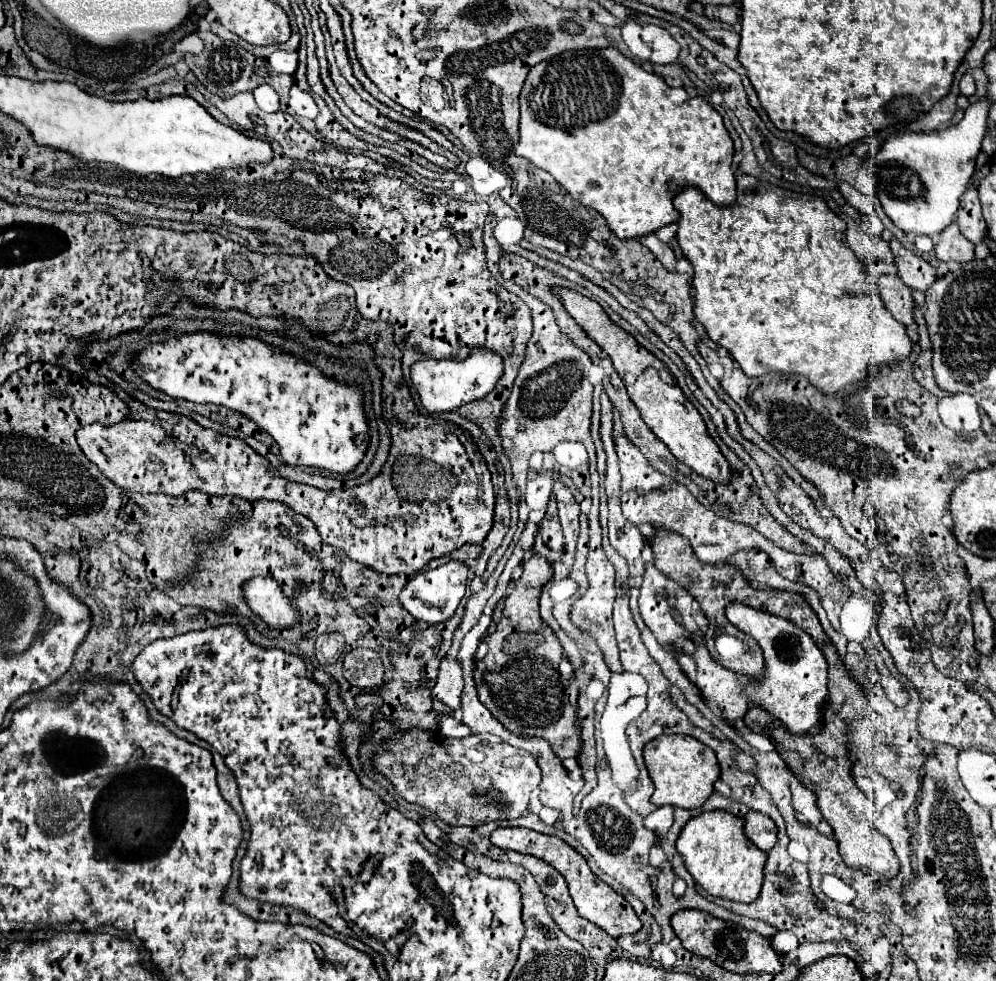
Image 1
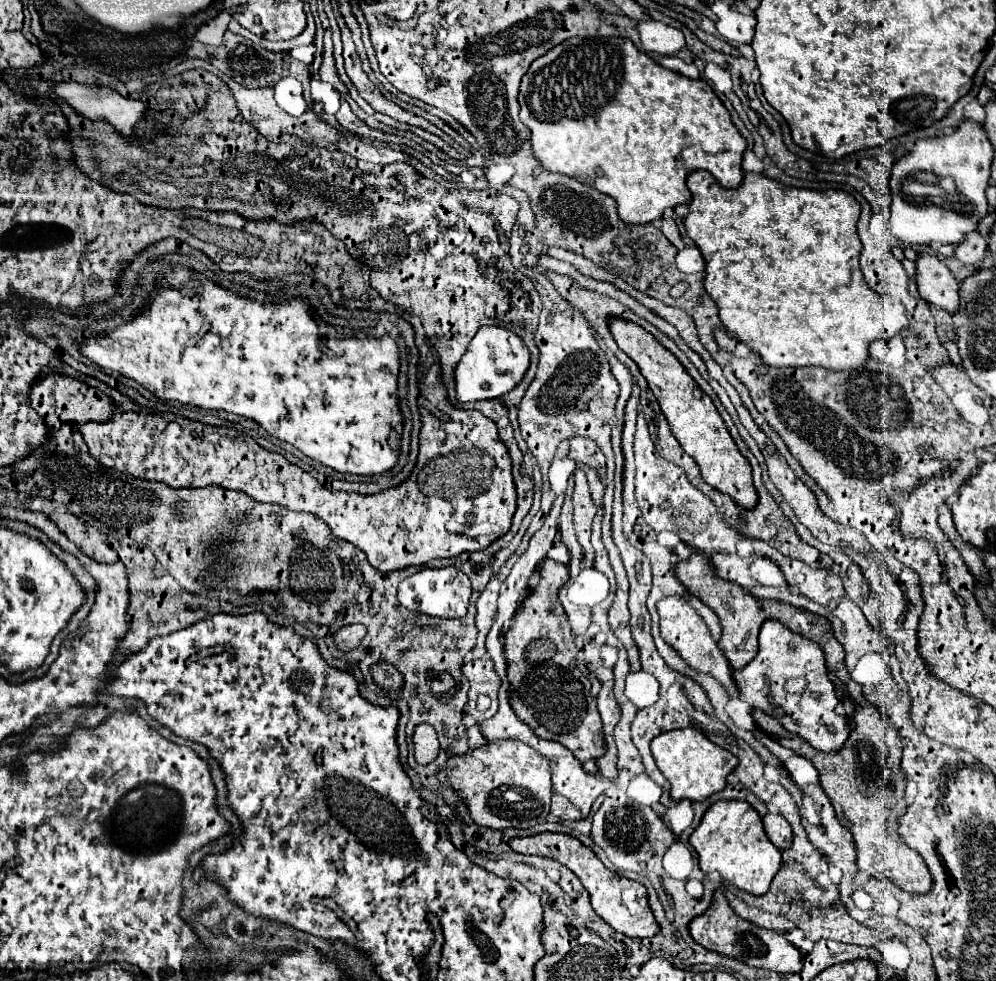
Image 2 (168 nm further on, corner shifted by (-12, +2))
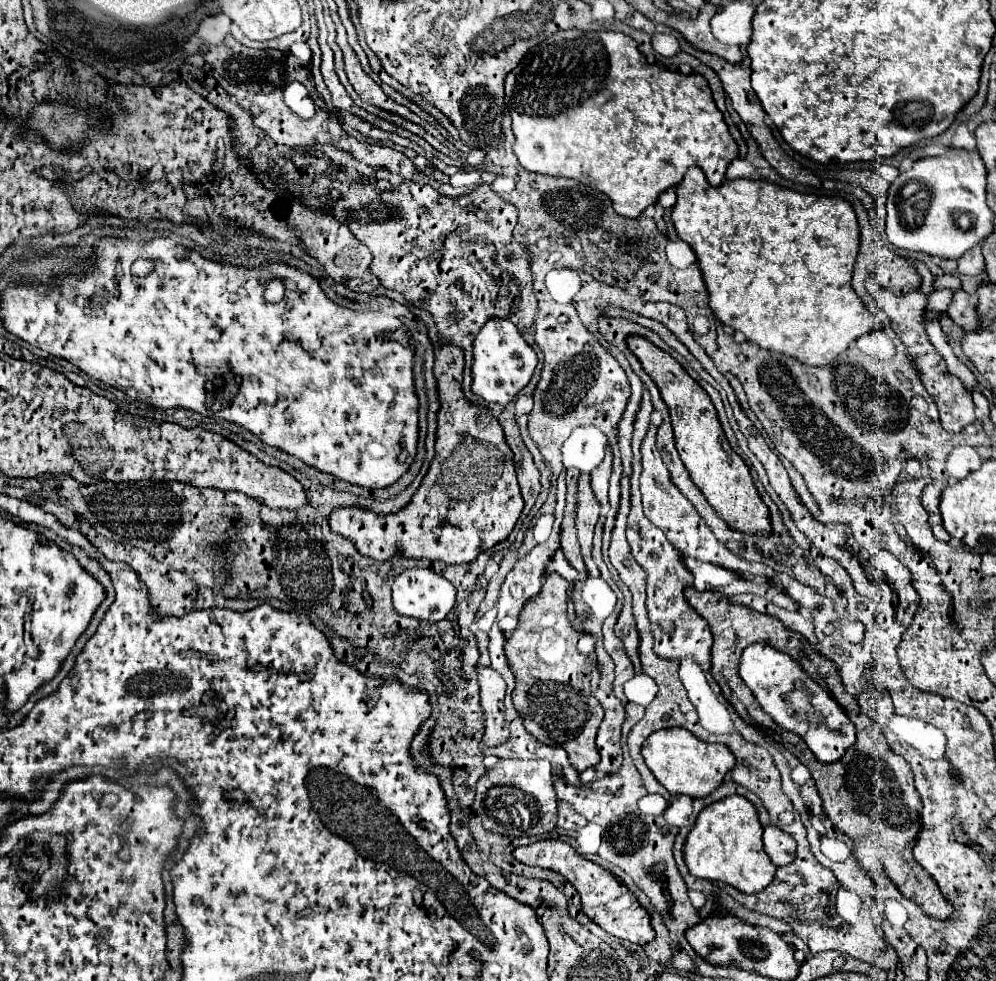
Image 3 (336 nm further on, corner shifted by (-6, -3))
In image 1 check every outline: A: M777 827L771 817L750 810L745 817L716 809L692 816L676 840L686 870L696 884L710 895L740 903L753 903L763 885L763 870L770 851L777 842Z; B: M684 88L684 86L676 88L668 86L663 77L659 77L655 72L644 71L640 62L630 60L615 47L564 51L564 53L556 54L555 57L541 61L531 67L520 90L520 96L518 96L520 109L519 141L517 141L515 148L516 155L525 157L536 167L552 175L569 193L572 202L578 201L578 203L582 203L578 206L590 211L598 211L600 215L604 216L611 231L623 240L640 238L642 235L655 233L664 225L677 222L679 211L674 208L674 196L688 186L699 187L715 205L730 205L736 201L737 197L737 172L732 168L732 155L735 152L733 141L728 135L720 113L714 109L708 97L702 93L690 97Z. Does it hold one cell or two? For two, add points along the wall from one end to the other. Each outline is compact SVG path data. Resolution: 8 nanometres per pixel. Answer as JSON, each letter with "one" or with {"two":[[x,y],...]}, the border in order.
{"A":{"two":[[743,818],[743,831],[745,835],[766,852]]},"B":"one"}

